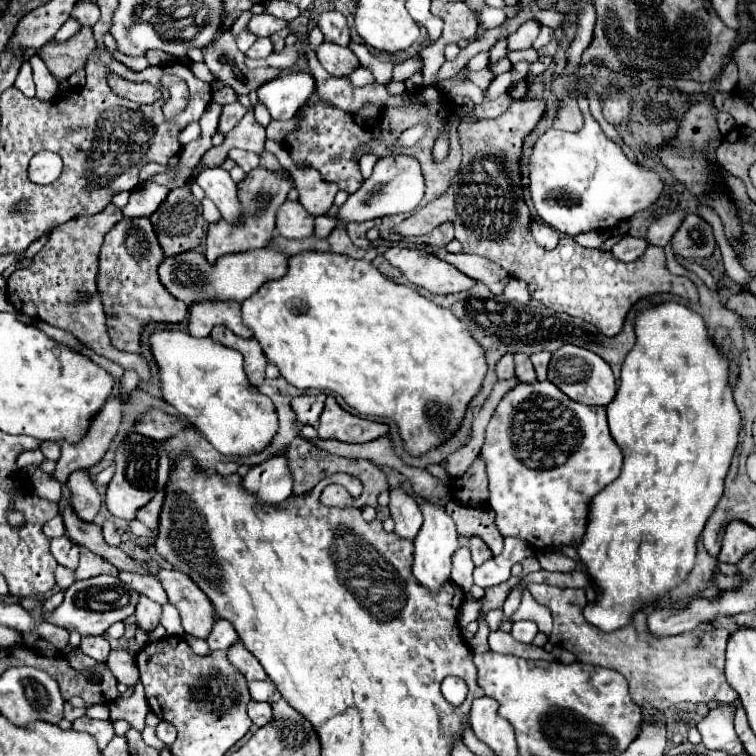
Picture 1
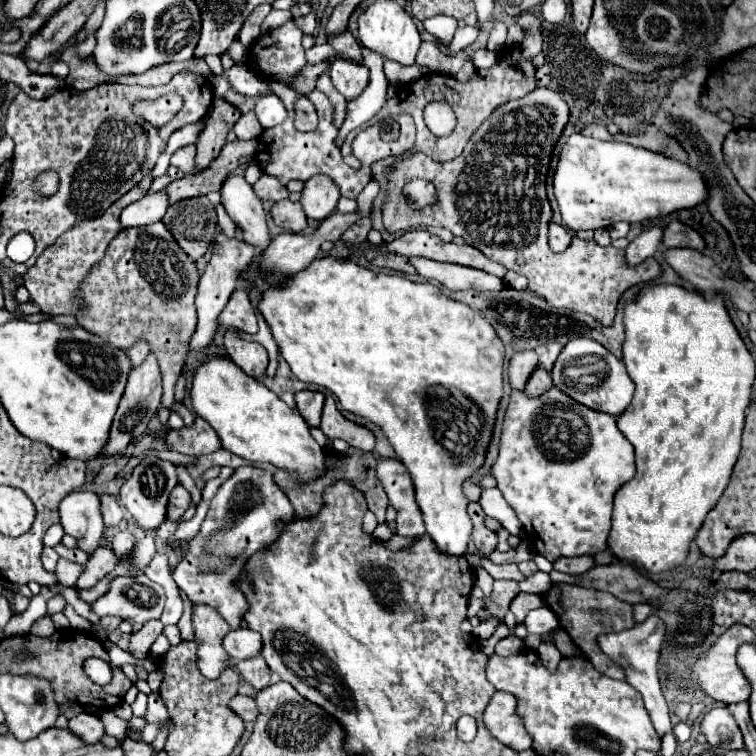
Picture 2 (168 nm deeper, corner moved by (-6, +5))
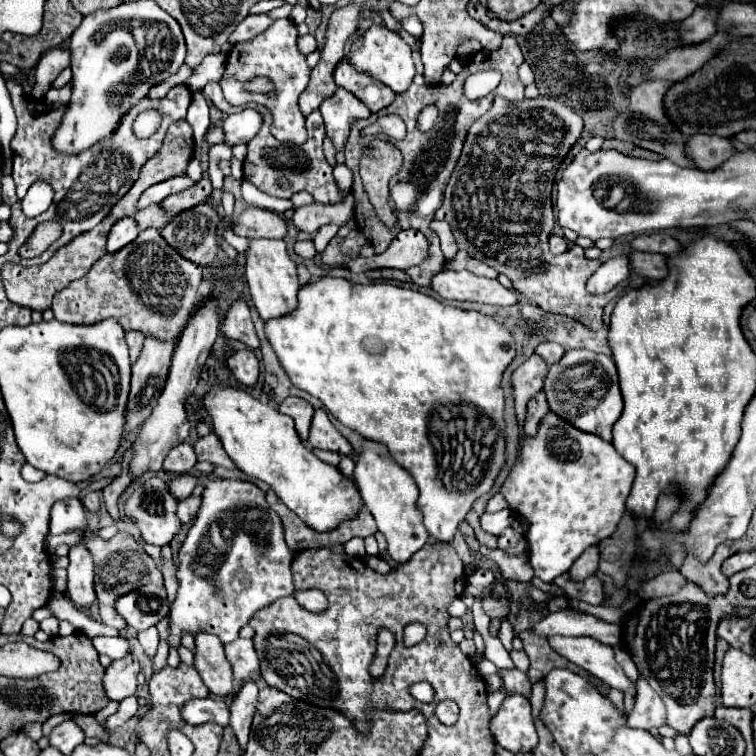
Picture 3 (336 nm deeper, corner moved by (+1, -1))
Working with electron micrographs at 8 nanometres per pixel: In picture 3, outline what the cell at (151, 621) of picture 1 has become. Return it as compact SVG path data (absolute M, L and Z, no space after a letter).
M126 656L124 660L114 660L104 674L104 690L108 700L120 702L126 696L136 692L136 676L140 672L138 662L134 656Z

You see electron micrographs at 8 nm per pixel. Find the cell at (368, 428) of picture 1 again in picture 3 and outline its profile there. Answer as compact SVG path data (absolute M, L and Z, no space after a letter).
M316 410L310 426L310 438L308 438L310 448L318 450L330 450L338 454L352 454L350 442L330 424L328 414L324 410Z

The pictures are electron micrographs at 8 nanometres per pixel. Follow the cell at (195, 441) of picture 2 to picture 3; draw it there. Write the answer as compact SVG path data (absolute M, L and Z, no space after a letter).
M208 434L204 438L200 438L196 444L194 444L194 450L196 450L196 456L198 460L208 460L212 462L214 466L224 466L228 470L234 470L234 462L228 458L228 454L224 452L222 448L222 442L218 440L216 434Z

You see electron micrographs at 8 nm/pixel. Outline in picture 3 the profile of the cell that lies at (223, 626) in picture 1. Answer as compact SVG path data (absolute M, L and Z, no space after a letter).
M238 638L230 644L226 644L224 650L226 650L226 660L230 662L230 666L234 670L236 682L242 682L244 678L258 672L258 656L256 656L256 648L254 648L252 640Z

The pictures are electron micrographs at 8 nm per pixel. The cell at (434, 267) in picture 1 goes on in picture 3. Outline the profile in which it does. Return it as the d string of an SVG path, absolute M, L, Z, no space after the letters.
M444 270L436 274L432 280L432 290L446 300L466 300L494 306L512 306L518 302L518 296L500 286L498 280L482 278L468 270Z

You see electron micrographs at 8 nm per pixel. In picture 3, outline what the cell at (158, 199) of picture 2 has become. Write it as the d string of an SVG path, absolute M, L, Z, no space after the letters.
M122 218L120 222L116 222L108 234L108 244L106 244L106 252L114 254L120 248L124 248L126 244L134 242L138 236L138 228L134 218Z

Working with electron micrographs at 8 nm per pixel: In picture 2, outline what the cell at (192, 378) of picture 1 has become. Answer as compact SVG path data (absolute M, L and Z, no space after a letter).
M207 356L199 368L195 368L191 382L191 404L195 414L205 418L217 432L221 446L239 458L251 462L271 462L277 468L297 472L299 480L313 480L323 470L325 452L309 434L309 426L291 410L275 392L265 384L241 372L229 356Z

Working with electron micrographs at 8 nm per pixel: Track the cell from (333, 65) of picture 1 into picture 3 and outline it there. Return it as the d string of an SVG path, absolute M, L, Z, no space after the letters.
M340 88L332 98L324 100L324 104L320 106L320 112L324 118L326 134L332 140L334 148L340 152L344 150L344 144L348 140L350 122L370 116L370 110L358 98L354 98L354 94L348 94L346 90L340 90Z

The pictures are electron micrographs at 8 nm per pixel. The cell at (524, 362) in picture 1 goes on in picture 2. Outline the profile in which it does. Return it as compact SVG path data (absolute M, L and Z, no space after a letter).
M535 368L533 376L529 376L527 384L525 384L525 394L527 396L539 396L543 392L547 392L553 386L549 372L545 372L545 368Z

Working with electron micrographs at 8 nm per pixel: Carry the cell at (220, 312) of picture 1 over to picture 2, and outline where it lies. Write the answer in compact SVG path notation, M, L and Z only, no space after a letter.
M239 286L231 294L225 310L219 316L219 326L237 328L247 334L257 334L257 316L255 316L255 310L251 306L251 300L249 300L245 288Z

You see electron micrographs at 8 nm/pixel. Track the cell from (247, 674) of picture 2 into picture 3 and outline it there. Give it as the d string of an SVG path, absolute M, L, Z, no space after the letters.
M248 682L240 688L238 696L234 698L234 702L230 706L230 726L238 738L242 754L246 750L250 724L252 724L252 718L256 712L256 698L258 698L258 686L256 686L256 682Z

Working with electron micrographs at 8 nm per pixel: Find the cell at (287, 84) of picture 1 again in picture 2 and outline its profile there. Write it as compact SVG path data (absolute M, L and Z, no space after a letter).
M275 94L261 96L257 100L257 104L255 104L255 112L257 112L257 118L259 118L263 128L271 128L271 126L283 124L285 118L287 118L287 108L281 102L281 98L275 96Z

